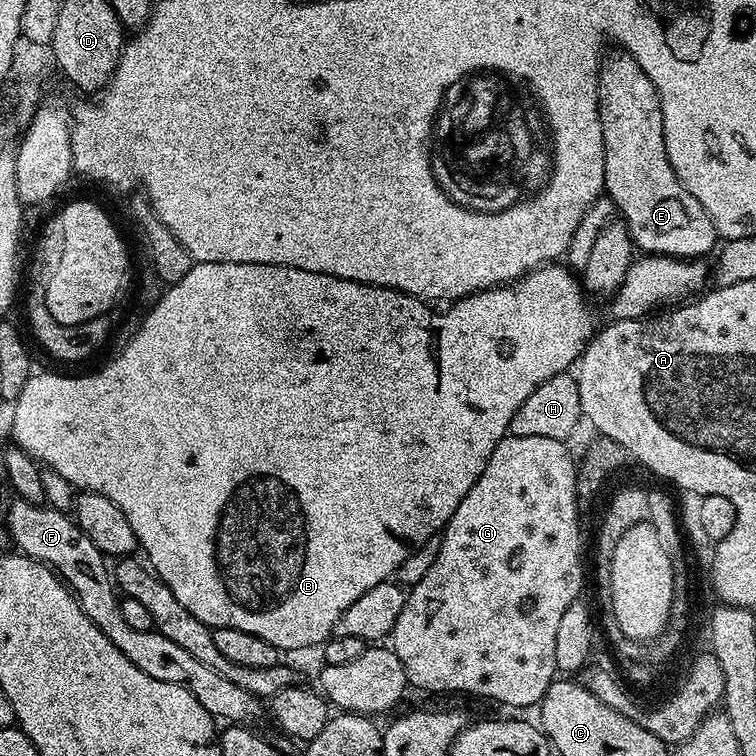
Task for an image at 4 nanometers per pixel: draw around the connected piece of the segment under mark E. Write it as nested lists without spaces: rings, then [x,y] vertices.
[[[623,50],[617,52],[617,56],[612,56],[609,60],[607,57],[600,66],[600,129],[602,130],[602,142],[604,143],[604,159],[602,161],[604,166],[604,192],[616,203],[619,219],[623,220],[625,226],[628,227],[628,232],[632,235],[632,243],[641,253],[653,256],[674,256],[677,258],[707,257],[707,252],[712,247],[715,249],[718,244],[716,227],[714,226],[714,222],[710,222],[710,218],[706,214],[702,202],[698,202],[698,198],[694,198],[694,194],[690,194],[690,190],[686,190],[686,186],[682,186],[678,174],[674,174],[674,166],[670,166],[670,158],[666,154],[664,119],[662,118],[662,106],[658,98],[658,90],[654,86],[651,75],[644,72],[642,66],[638,66],[635,58]]]

